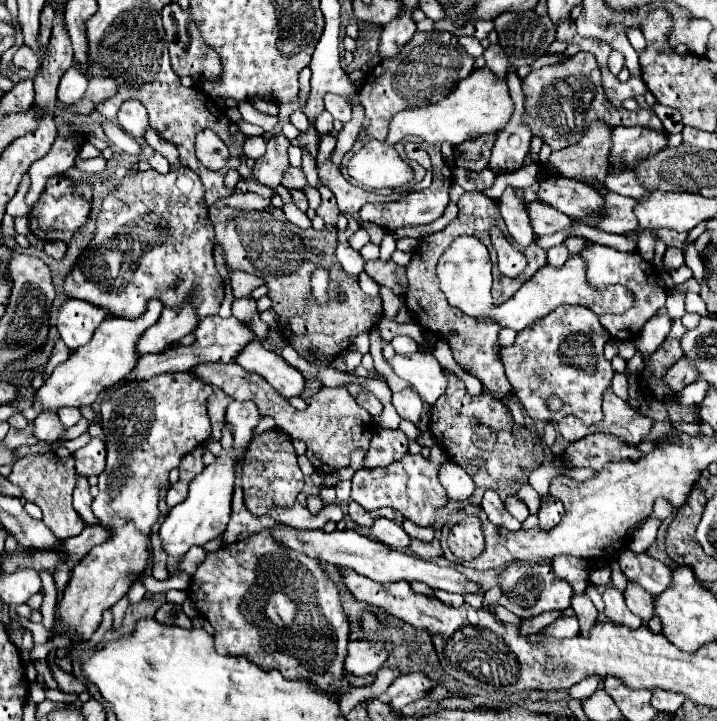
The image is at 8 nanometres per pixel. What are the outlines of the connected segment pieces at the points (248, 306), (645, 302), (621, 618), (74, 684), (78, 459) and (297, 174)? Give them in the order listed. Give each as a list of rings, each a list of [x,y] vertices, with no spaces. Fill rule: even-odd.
[[[251,296],[247,298],[235,298],[233,304],[231,304],[231,314],[245,326],[251,326],[251,330],[257,334],[257,336],[267,336],[267,330],[269,326],[259,318],[259,312],[257,312],[257,304]]]
[[[591,244],[589,248],[585,248],[581,252],[581,256],[587,260],[587,280],[589,280],[589,284],[593,284],[595,288],[603,288],[603,286],[609,286],[609,284],[621,284],[621,286],[625,286],[625,288],[631,290],[631,294],[635,298],[633,306],[629,310],[625,310],[621,318],[620,316],[618,318],[615,315],[604,314],[599,319],[601,324],[606,323],[603,327],[606,330],[608,329],[607,331],[613,338],[619,334],[619,338],[615,338],[615,340],[635,340],[635,336],[639,334],[639,328],[643,328],[643,324],[661,306],[665,306],[667,290],[657,284],[657,272],[655,272],[655,268],[649,262],[645,262],[639,254],[625,254],[625,252],[619,252],[619,250],[601,246],[601,244]]]
[[[613,586],[605,588],[603,602],[605,602],[605,616],[609,618],[609,622],[629,626],[629,628],[639,628],[643,624],[635,614],[631,614],[631,610],[627,610],[623,594],[617,588]]]
[[[49,654],[49,658],[51,658],[49,666],[51,666],[51,670],[53,670],[53,678],[57,680],[61,692],[67,692],[67,694],[81,694],[81,692],[85,692],[83,680],[79,680],[79,678],[73,676],[73,674],[67,674],[67,672],[59,670],[59,668],[53,664],[53,654]]]
[[[91,438],[91,442],[79,448],[75,456],[75,468],[83,476],[99,476],[105,470],[105,442],[99,438]]]
[[[293,166],[285,172],[283,182],[281,182],[281,186],[289,188],[289,190],[301,190],[305,184],[307,184],[307,180],[305,180],[303,170],[301,168],[293,168]]]

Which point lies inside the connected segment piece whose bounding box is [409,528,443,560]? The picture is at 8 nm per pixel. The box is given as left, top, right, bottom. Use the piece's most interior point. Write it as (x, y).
(430, 551)

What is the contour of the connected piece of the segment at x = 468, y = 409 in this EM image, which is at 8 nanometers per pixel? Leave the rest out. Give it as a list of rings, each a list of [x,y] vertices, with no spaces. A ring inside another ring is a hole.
[[[443,370],[443,372],[449,384],[447,384],[447,392],[435,402],[431,410],[433,414],[431,414],[429,430],[437,438],[437,444],[449,454],[449,458],[457,462],[473,478],[477,488],[473,496],[467,500],[467,504],[479,506],[487,490],[495,490],[503,502],[507,496],[517,496],[519,488],[529,482],[531,470],[535,470],[539,464],[545,462],[545,456],[543,456],[545,446],[541,442],[537,426],[515,424],[509,408],[501,400],[493,396],[471,396],[465,384],[453,372],[449,370]],[[473,418],[479,418],[483,426],[495,430],[501,440],[473,438],[475,436],[475,428],[471,424]]]

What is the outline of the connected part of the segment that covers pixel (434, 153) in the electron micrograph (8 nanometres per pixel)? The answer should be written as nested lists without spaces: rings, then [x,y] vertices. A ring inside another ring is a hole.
[[[427,146],[429,156],[433,162],[433,184],[429,188],[429,194],[405,194],[397,202],[391,202],[385,206],[385,220],[367,220],[373,222],[389,232],[397,230],[399,226],[419,226],[429,224],[437,220],[447,202],[449,202],[449,188],[453,184],[453,176],[447,164],[443,164],[441,152],[437,146]],[[397,214],[397,222],[395,222]]]

